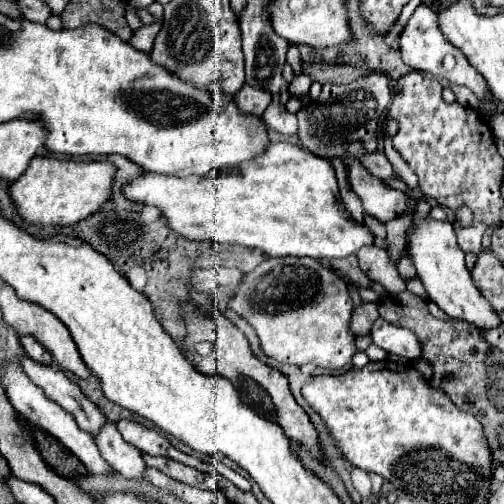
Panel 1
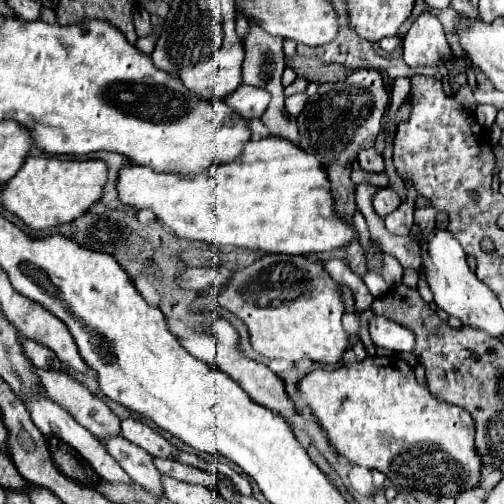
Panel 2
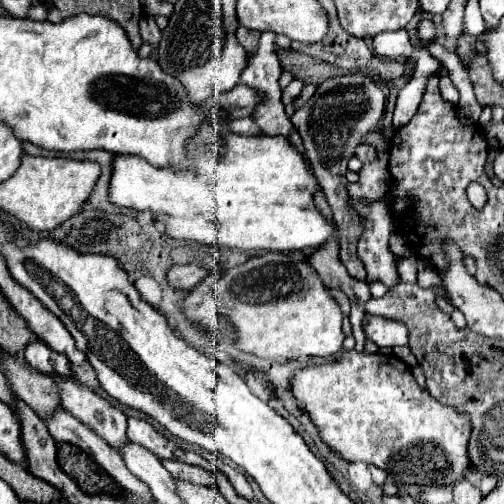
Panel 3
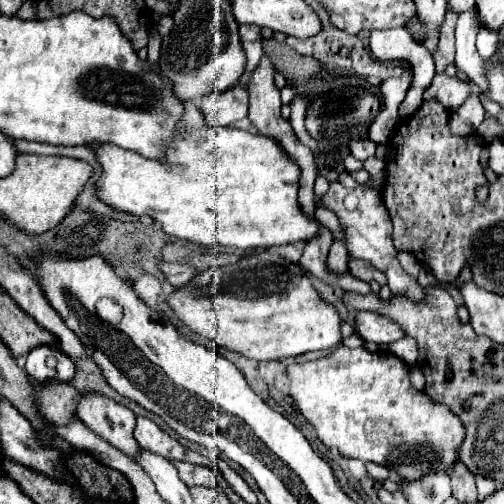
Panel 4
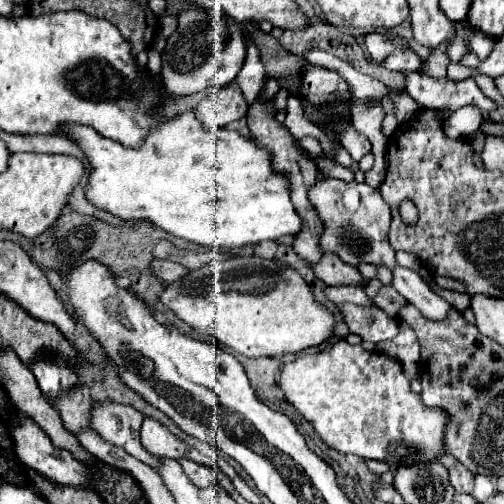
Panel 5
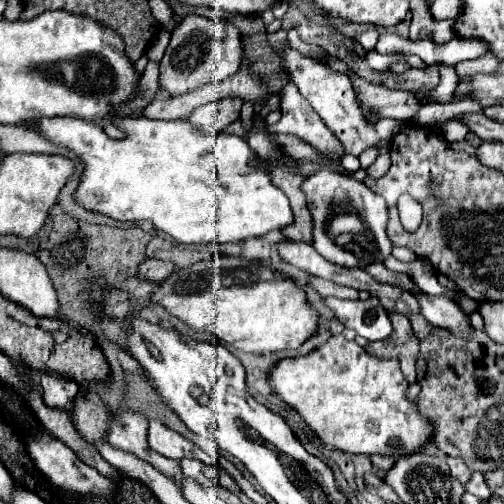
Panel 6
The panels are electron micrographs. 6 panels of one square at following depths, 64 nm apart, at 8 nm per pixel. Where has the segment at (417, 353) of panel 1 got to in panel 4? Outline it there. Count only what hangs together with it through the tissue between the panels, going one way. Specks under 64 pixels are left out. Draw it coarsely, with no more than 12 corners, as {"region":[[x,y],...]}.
{"region":[[356,312],[356,326],[366,342],[388,346],[404,330],[388,316]]}

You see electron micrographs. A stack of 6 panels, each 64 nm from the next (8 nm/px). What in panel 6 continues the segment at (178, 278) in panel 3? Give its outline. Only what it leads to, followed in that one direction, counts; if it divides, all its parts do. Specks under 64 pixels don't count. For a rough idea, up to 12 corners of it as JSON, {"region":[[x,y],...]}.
{"region":[[148,258],[138,276],[162,282],[178,270],[172,262]]}

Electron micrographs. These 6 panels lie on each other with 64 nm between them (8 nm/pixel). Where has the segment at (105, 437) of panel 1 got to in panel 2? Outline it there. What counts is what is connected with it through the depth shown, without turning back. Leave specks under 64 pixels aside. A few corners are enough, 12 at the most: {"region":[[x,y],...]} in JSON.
{"region":[[122,436],[104,448],[132,482],[164,494],[146,450]]}

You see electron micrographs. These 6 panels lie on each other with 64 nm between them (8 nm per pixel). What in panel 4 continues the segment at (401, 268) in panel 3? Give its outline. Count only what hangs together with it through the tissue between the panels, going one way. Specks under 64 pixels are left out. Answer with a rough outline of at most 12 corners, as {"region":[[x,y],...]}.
{"region":[[398,252],[403,270],[418,277],[421,264],[408,252]]}

